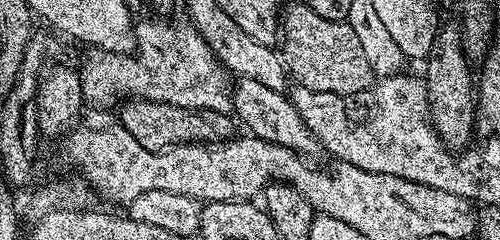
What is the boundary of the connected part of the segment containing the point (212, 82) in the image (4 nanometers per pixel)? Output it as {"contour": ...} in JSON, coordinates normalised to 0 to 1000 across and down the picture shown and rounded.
{"contour":[[[370,79],[356,83],[350,100],[316,100],[308,133],[316,150],[282,154],[266,225],[182,213],[182,233],[160,279],[164,321],[164,413],[174,438],[188,450],[226,454],[238,425],[262,417],[302,417],[336,442],[368,442],[392,458],[420,458],[424,467],[452,467],[464,433],[464,367],[452,329],[454,304],[436,258],[436,238],[400,158],[388,104]]]}

